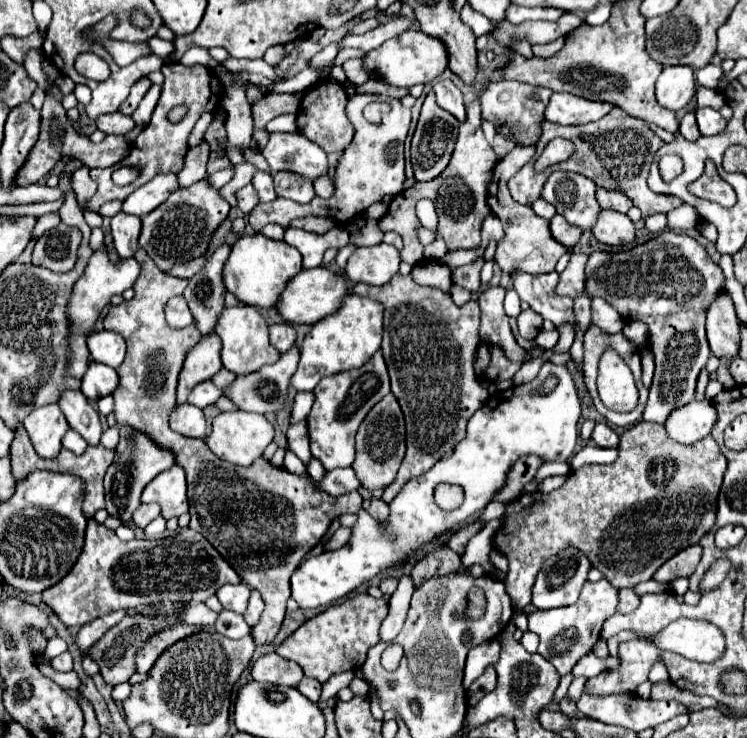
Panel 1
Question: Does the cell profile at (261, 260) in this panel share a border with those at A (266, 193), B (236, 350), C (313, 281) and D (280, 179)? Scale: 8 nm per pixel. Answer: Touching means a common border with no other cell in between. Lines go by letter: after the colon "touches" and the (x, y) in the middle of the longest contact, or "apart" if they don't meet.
A: apart
B: touches (250, 305)
C: touches (286, 286)
D: apart

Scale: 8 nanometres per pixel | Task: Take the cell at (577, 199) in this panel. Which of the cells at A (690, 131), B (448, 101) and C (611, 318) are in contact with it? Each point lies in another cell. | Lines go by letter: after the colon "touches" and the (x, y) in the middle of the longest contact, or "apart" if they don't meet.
A: apart
B: apart
C: apart

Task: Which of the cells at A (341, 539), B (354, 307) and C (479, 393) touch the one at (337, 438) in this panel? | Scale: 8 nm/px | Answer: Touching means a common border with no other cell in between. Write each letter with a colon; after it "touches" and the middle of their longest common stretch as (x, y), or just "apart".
A: apart
B: touches (344, 371)
C: touches (386, 369)

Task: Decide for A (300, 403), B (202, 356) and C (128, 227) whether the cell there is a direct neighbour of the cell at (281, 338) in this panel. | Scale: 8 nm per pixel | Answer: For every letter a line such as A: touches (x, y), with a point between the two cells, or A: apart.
A: apart
B: apart
C: apart

